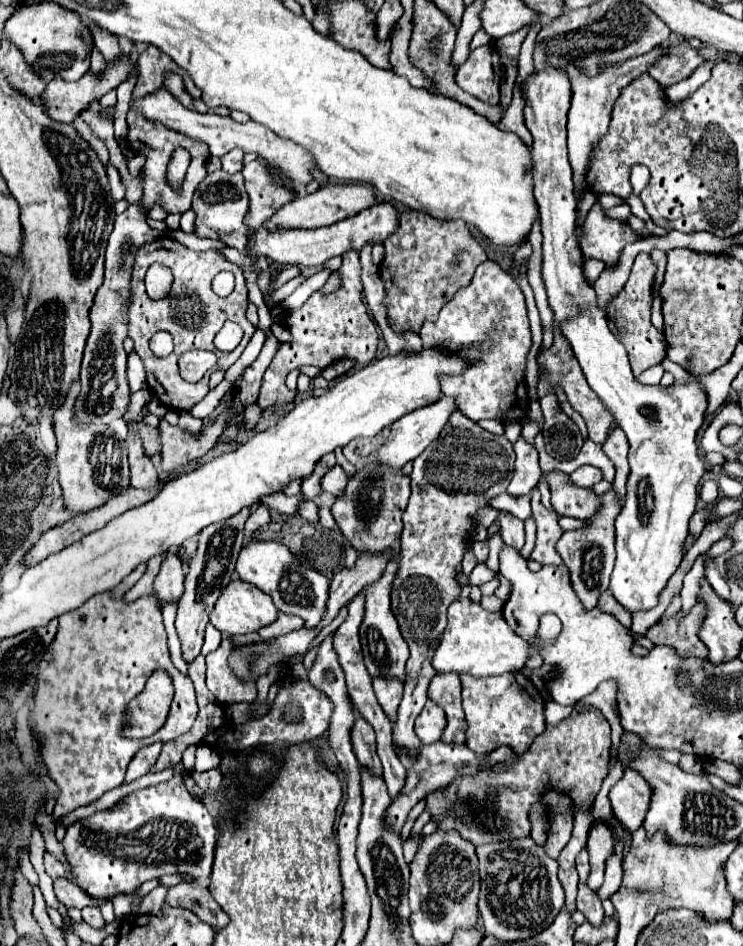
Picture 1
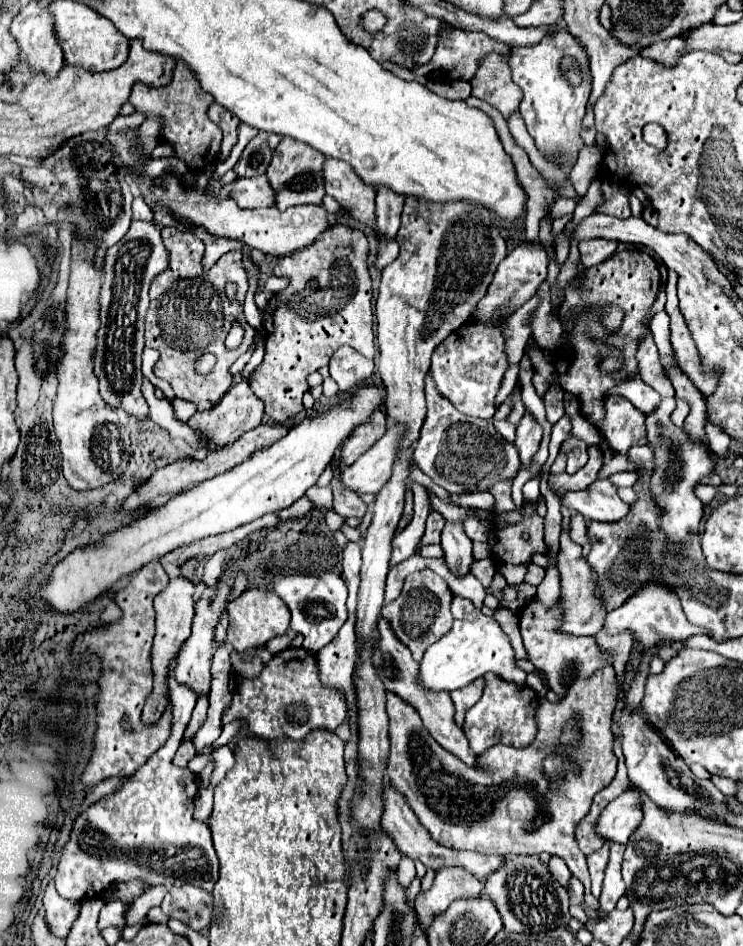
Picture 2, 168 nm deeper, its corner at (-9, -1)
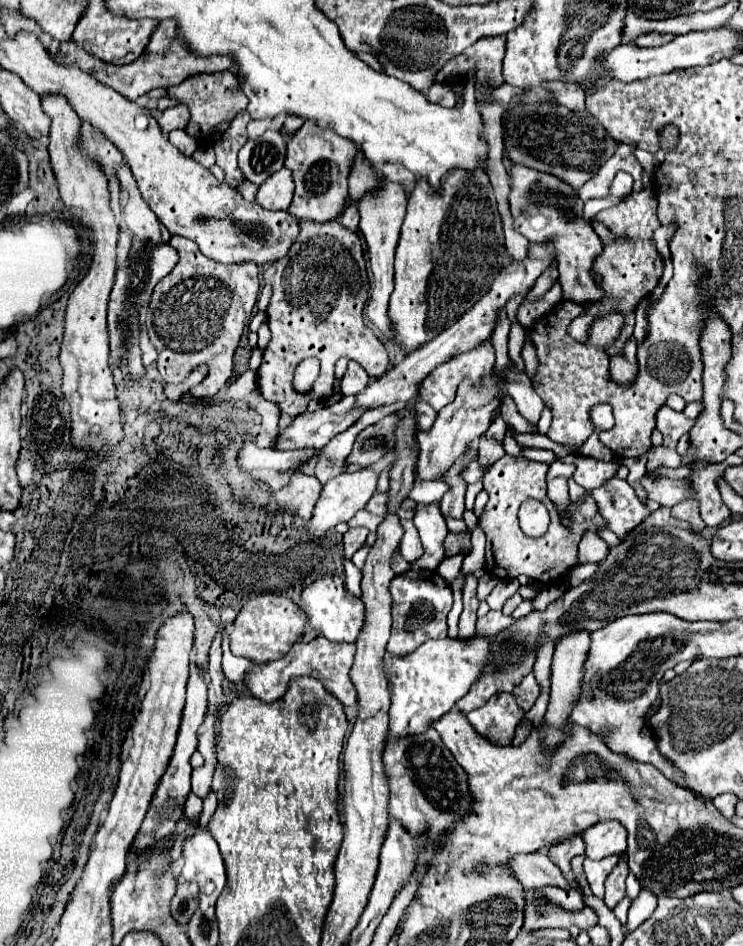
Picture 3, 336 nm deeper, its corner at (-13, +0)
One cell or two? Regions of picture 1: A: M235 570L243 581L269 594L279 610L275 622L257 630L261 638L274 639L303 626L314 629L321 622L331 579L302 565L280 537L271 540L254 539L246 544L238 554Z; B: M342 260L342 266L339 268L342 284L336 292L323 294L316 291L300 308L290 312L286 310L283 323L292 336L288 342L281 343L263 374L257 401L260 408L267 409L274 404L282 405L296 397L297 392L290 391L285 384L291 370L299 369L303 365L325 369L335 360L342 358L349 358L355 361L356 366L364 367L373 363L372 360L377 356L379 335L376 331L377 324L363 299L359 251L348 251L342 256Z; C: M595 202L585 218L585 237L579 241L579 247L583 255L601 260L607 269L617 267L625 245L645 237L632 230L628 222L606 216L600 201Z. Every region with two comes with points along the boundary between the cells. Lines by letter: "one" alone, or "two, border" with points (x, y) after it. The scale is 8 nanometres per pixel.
A: two, border (279, 611), (298, 615), (304, 625)
B: one
C: one

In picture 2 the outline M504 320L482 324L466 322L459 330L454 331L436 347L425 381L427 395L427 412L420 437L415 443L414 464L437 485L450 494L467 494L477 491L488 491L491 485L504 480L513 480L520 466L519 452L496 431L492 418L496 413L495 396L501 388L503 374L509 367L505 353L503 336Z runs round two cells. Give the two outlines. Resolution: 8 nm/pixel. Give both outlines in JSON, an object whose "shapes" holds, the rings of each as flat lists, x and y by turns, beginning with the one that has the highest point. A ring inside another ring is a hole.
{"shapes":[[[497,319,487,324,466,322,443,340,433,353,429,374,434,380,435,390,463,415,492,420,496,413,495,396,509,367,503,322]],[[430,374,425,381,427,412,420,437,415,443,414,464,450,494,488,491,495,483,513,480,522,466,515,444,503,439,492,420,472,418,456,411,453,404,435,390]]]}

